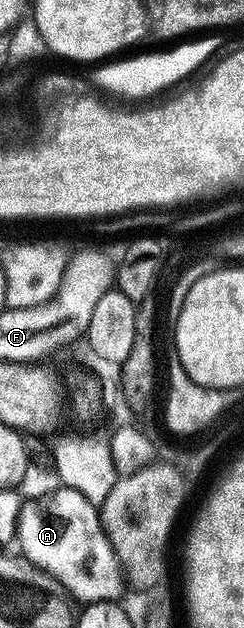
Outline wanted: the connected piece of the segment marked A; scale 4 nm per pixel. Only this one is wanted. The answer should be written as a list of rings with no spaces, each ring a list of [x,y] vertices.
[[[57,488],[39,502],[28,501],[21,507],[16,542],[30,562],[45,570],[59,587],[75,594],[82,604],[118,600],[124,586],[124,571],[118,563],[106,529],[102,527],[100,510],[80,492]]]

